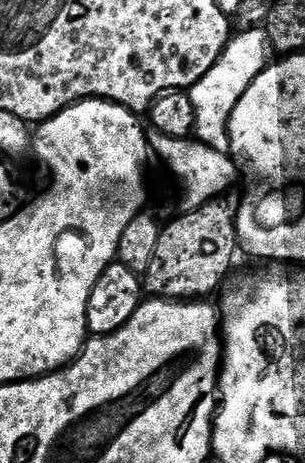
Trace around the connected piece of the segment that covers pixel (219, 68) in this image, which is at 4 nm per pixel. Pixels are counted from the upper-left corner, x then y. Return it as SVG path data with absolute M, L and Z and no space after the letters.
M245 28L242 34L234 33L229 39L229 44L223 56L215 62L215 68L203 76L195 85L190 86L187 93L191 104L195 108L195 138L206 142L209 146L226 145L229 136L229 121L231 114L235 112L235 106L239 100L243 100L243 92L255 84L260 74L271 65L271 59L275 51L269 34L264 28Z

